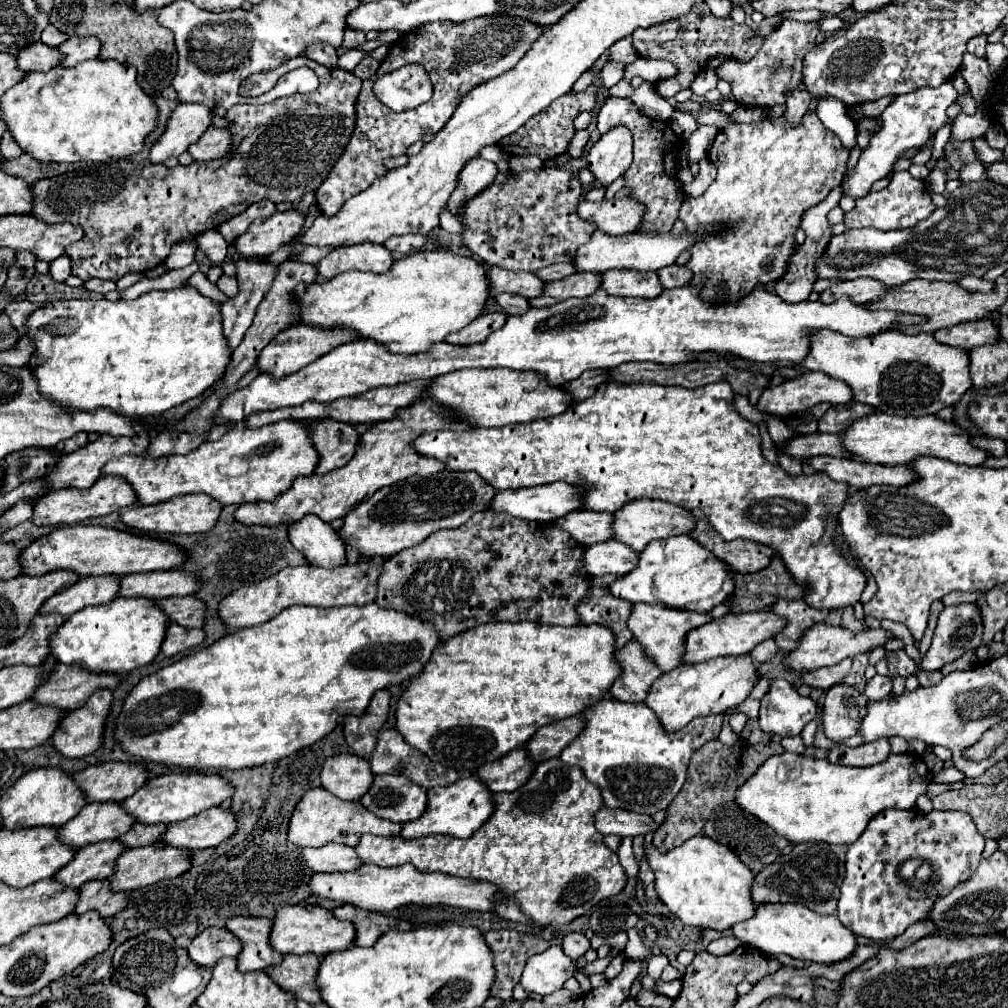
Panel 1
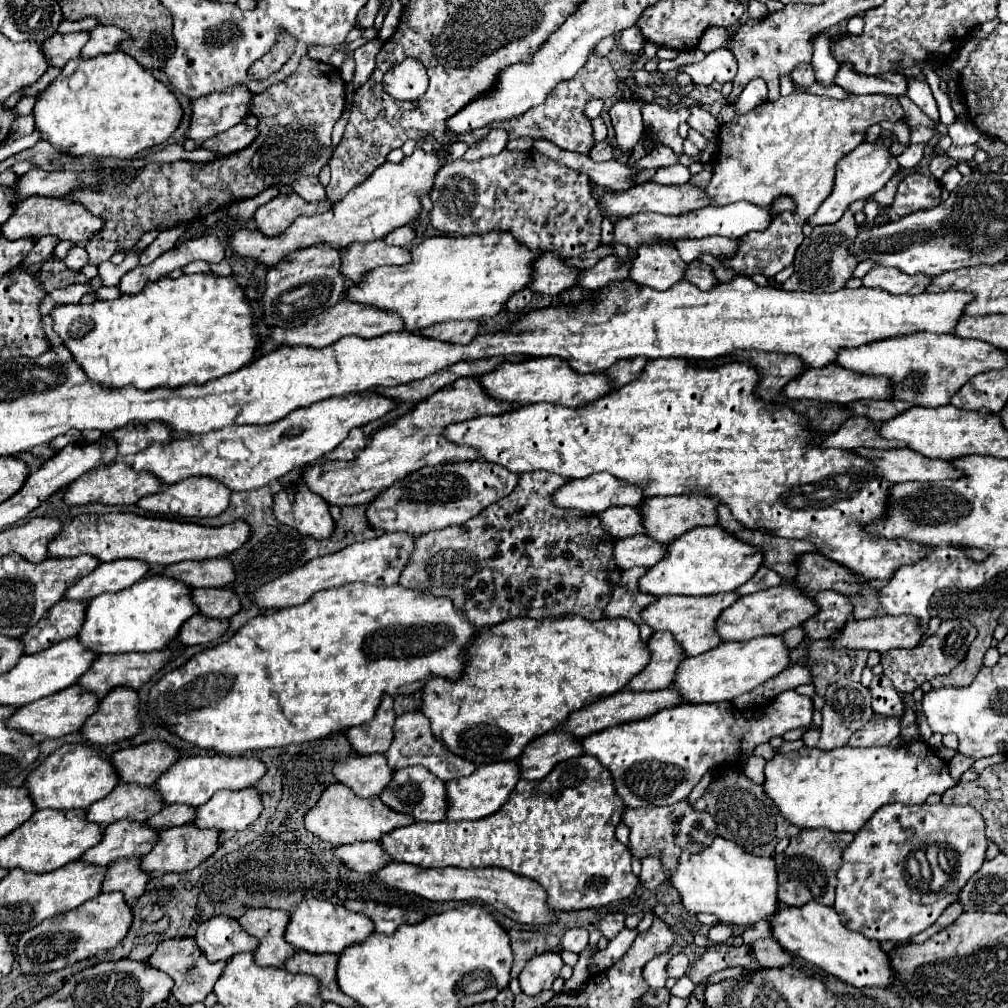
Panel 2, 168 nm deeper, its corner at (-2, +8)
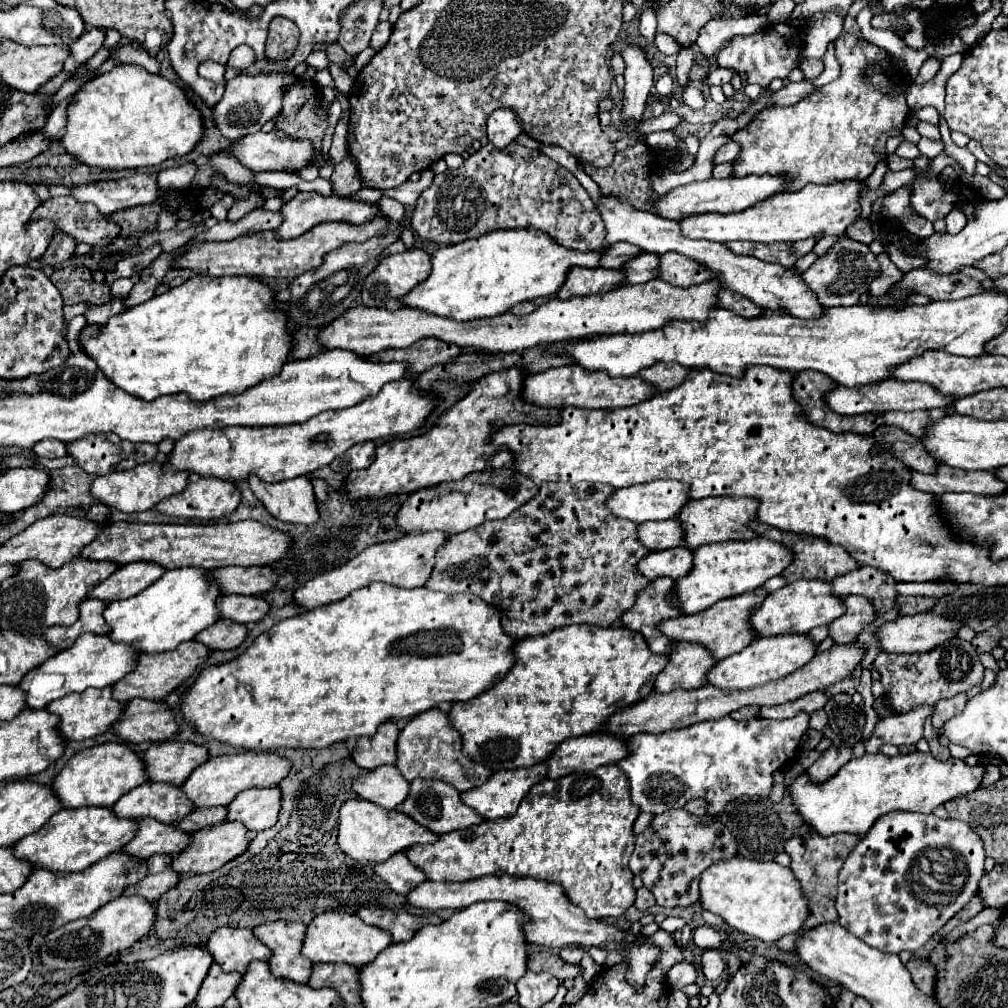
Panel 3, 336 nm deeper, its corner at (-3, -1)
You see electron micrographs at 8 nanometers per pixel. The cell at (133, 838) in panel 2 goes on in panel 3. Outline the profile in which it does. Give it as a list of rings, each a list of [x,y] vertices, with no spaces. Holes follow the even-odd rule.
[[[142,819],[138,823],[136,837],[124,847],[124,851],[138,859],[148,859],[156,853],[178,855],[192,843],[192,835],[180,831],[176,825],[158,823],[156,819]]]

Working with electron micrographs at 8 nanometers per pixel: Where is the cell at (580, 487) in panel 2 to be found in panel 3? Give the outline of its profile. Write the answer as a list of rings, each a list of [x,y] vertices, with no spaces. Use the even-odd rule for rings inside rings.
[[[652,481],[644,485],[634,485],[626,489],[616,489],[612,497],[608,499],[608,507],[616,517],[630,519],[634,523],[644,521],[662,521],[662,519],[674,519],[678,517],[678,511],[690,501],[690,489],[684,483],[678,481]]]

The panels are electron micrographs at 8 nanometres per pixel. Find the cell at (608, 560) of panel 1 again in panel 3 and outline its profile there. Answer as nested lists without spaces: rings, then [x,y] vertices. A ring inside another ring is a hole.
[[[676,547],[666,551],[654,551],[644,557],[640,561],[640,573],[648,579],[670,577],[676,581],[682,575],[688,575],[692,565],[692,551],[688,547]]]

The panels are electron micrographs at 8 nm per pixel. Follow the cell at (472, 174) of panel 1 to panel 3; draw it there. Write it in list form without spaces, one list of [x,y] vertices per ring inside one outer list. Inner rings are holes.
[[[498,109],[486,119],[486,135],[488,141],[496,147],[506,147],[510,141],[514,141],[522,131],[522,125],[518,123],[518,117],[510,109]]]

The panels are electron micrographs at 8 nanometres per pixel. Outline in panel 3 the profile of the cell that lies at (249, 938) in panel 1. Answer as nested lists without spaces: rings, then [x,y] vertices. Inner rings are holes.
[[[272,921],[256,927],[254,933],[266,947],[274,951],[272,959],[268,961],[274,975],[296,983],[308,983],[312,961],[300,953],[306,937],[306,925]]]

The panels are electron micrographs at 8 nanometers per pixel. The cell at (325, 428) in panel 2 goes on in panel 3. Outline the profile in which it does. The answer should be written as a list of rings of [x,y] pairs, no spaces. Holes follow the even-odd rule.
[[[408,377],[398,383],[386,383],[386,387],[382,387],[374,399],[366,399],[366,403],[358,403],[346,411],[324,411],[306,423],[290,427],[208,427],[192,431],[174,443],[166,471],[186,471],[226,481],[248,479],[250,473],[270,483],[294,479],[330,465],[356,443],[420,429],[436,405],[438,399],[414,391],[414,381]]]

